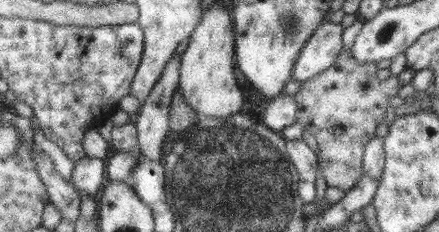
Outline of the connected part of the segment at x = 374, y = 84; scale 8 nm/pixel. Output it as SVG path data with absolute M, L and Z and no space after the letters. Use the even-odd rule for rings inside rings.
M340 49L336 61L327 70L316 77L300 83L296 95L292 96L296 102L296 120L302 124L303 130L307 130L314 136L317 142L318 155L317 167L319 174L324 178L326 186L342 190L344 192L354 187L363 173L363 150L365 144L374 137L378 124L384 122L384 115L390 98L397 96L398 76L389 76L384 83L376 78L376 63L358 63L352 59L350 49Z

